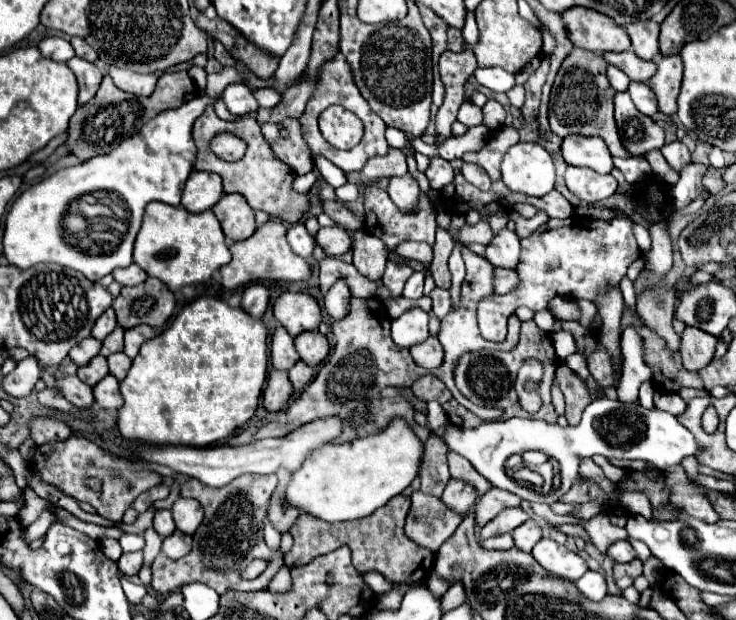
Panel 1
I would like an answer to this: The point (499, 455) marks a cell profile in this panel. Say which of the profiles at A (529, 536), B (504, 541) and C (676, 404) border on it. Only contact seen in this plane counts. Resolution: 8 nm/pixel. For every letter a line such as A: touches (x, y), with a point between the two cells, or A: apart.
A: apart
B: apart
C: touches (666, 410)

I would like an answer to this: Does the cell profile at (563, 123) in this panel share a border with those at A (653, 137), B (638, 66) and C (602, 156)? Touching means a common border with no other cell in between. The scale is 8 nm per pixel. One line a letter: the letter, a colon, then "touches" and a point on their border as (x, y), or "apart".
A: touches (617, 128)
B: touches (604, 59)
C: touches (592, 136)

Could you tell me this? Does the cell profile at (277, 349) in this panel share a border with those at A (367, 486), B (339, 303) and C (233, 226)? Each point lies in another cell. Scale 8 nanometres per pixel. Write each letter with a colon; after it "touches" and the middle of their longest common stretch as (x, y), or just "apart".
A: apart
B: apart
C: apart

